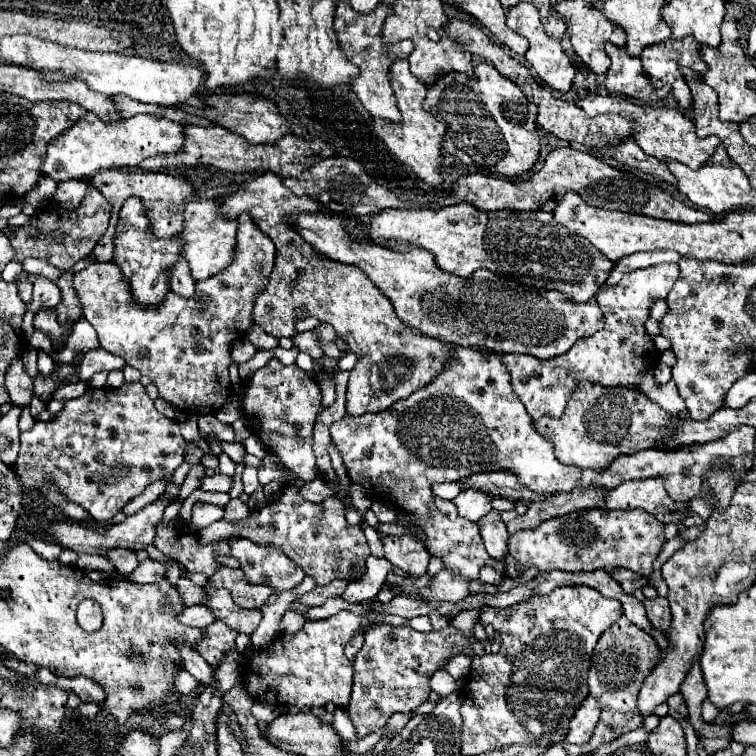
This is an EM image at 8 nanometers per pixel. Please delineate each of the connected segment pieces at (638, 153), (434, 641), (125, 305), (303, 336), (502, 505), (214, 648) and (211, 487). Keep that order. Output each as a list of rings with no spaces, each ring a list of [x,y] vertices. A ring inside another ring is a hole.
[[[628,139],[628,141],[620,143],[616,149],[608,149],[608,151],[610,151],[610,155],[612,155],[616,161],[626,163],[628,167],[640,169],[640,171],[644,171],[644,173],[658,175],[658,177],[662,177],[666,183],[674,185],[674,187],[678,185],[678,179],[670,173],[668,165],[666,165],[664,161],[660,161],[660,159],[648,157],[648,155],[636,145],[634,139]]]
[[[382,623],[368,625],[368,629],[364,629],[364,645],[356,653],[352,699],[346,709],[358,737],[362,739],[378,731],[394,713],[412,711],[428,701],[430,675],[446,665],[454,643],[468,645],[468,639],[452,625],[440,633],[418,633],[412,627],[390,627]]]
[[[242,213],[232,265],[204,281],[196,281],[196,297],[184,299],[168,291],[160,309],[140,309],[140,305],[132,301],[128,281],[124,281],[120,267],[114,263],[92,263],[78,271],[74,289],[84,317],[98,333],[100,347],[122,357],[128,365],[150,377],[158,387],[160,399],[184,413],[202,415],[214,413],[228,399],[230,349],[238,335],[246,335],[254,323],[254,301],[262,287],[268,285],[274,257],[274,243],[246,213]]]
[[[306,331],[306,333],[296,333],[296,337],[292,337],[292,343],[298,351],[310,351],[310,341],[314,341],[314,331]]]
[[[474,489],[462,491],[452,501],[458,507],[458,513],[462,517],[466,517],[466,519],[480,519],[490,509],[498,509],[498,511],[510,511],[510,509],[514,509],[512,501],[508,501],[504,497],[486,497],[484,493],[474,491]]]
[[[214,621],[212,625],[208,625],[204,629],[202,639],[196,643],[196,651],[210,663],[216,665],[222,657],[224,651],[234,647],[234,639],[236,639],[236,631],[230,629],[228,625],[224,625],[222,621]]]
[[[222,473],[206,475],[200,483],[200,489],[204,489],[204,491],[224,491],[224,493],[228,493],[230,487],[232,487],[232,477],[222,475]]]

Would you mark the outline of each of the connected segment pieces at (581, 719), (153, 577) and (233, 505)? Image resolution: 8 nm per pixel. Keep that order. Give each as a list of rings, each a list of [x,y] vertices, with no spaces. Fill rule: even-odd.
[[[588,695],[582,701],[580,709],[574,713],[572,721],[570,721],[570,729],[568,729],[566,741],[568,743],[576,743],[576,745],[588,743],[592,733],[594,733],[594,727],[598,723],[598,717],[600,717],[600,705],[596,703],[596,699],[592,695]]]
[[[146,559],[142,561],[134,573],[130,573],[130,579],[136,583],[158,583],[166,577],[166,565],[154,559]]]
[[[232,499],[224,509],[226,509],[226,515],[224,515],[226,521],[240,521],[240,519],[250,515],[248,505],[244,501],[240,501],[240,499]]]

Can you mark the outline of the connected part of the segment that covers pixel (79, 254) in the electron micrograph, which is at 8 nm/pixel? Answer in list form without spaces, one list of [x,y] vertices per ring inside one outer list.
[[[88,185],[86,197],[80,201],[76,209],[64,209],[64,207],[40,209],[30,217],[28,225],[16,227],[10,233],[10,243],[16,251],[14,261],[22,263],[26,257],[36,257],[36,259],[46,259],[48,263],[56,265],[62,271],[72,269],[80,259],[84,259],[94,249],[98,239],[104,235],[104,231],[108,229],[110,213],[112,207],[94,185]]]

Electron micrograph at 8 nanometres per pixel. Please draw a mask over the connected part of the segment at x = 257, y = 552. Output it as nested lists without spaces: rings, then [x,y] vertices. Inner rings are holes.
[[[232,539],[230,555],[240,563],[244,577],[252,585],[268,585],[276,591],[288,591],[304,579],[304,571],[282,551],[254,545],[248,539]]]

